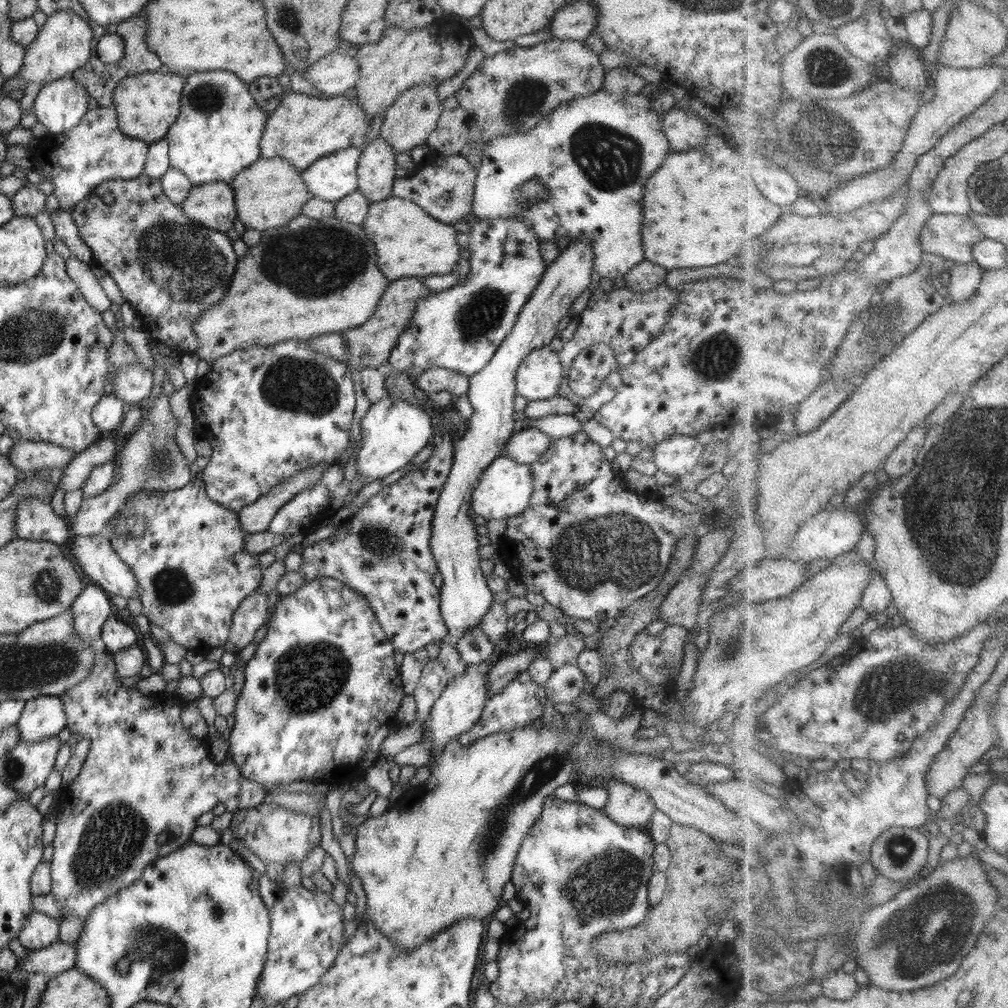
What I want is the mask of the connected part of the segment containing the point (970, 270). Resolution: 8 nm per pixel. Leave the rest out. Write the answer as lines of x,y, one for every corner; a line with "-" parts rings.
976,261
968,264
963,262
955,263
949,270
950,283
946,286
946,294
952,297
954,303
961,303
965,300
970,300
979,290
983,283
985,269

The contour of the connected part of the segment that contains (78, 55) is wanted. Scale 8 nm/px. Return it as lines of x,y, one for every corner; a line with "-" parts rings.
61,11
48,17
45,24
39,29
34,42
28,44
25,50
23,65
15,76
20,76
26,85
32,84
32,82
45,85
53,80
62,79
63,77
67,78
68,74
72,74
77,68
84,66
92,52
96,50
96,39
87,18
82,19
72,11

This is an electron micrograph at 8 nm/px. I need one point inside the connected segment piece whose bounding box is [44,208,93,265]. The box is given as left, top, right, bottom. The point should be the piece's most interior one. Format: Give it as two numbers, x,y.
65,227

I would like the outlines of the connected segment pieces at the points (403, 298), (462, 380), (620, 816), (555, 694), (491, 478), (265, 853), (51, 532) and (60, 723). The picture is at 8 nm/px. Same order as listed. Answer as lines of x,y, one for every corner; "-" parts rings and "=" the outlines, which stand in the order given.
406,277
390,281
372,316
358,328
341,332
342,338
348,347
347,356
349,357
345,360
347,366
362,370
366,367
377,368
378,365
387,363
399,336
404,332
407,322
414,314
417,300
423,299
432,293
435,293
435,291
422,284
419,277
=
432,366
425,370
419,378
416,378
413,383
427,394
446,390
453,397
456,397
467,392
469,378
470,376
464,376
456,370
=
611,780
608,783
608,800
603,811
620,826
646,829
654,812
653,800
644,790
=
575,663
565,664
554,670
543,686
547,699
560,708
577,702
585,693
586,675
=
504,456
496,458
488,466
488,470
482,472
476,488
472,490
472,513
484,517
486,521
520,516
532,502
532,490
534,490
534,479
530,466
518,464
=
269,801
254,808
235,810
229,827
234,839
241,840
263,862
274,862
281,870
288,863
300,863
321,840
318,816
286,810
=
26,497
19,502
14,513
14,533
17,538
60,545
72,538
68,518
58,517
50,507
50,502
40,497
=
46,695
25,701
16,727
21,742
36,742
57,737
66,727
62,699
59,695

